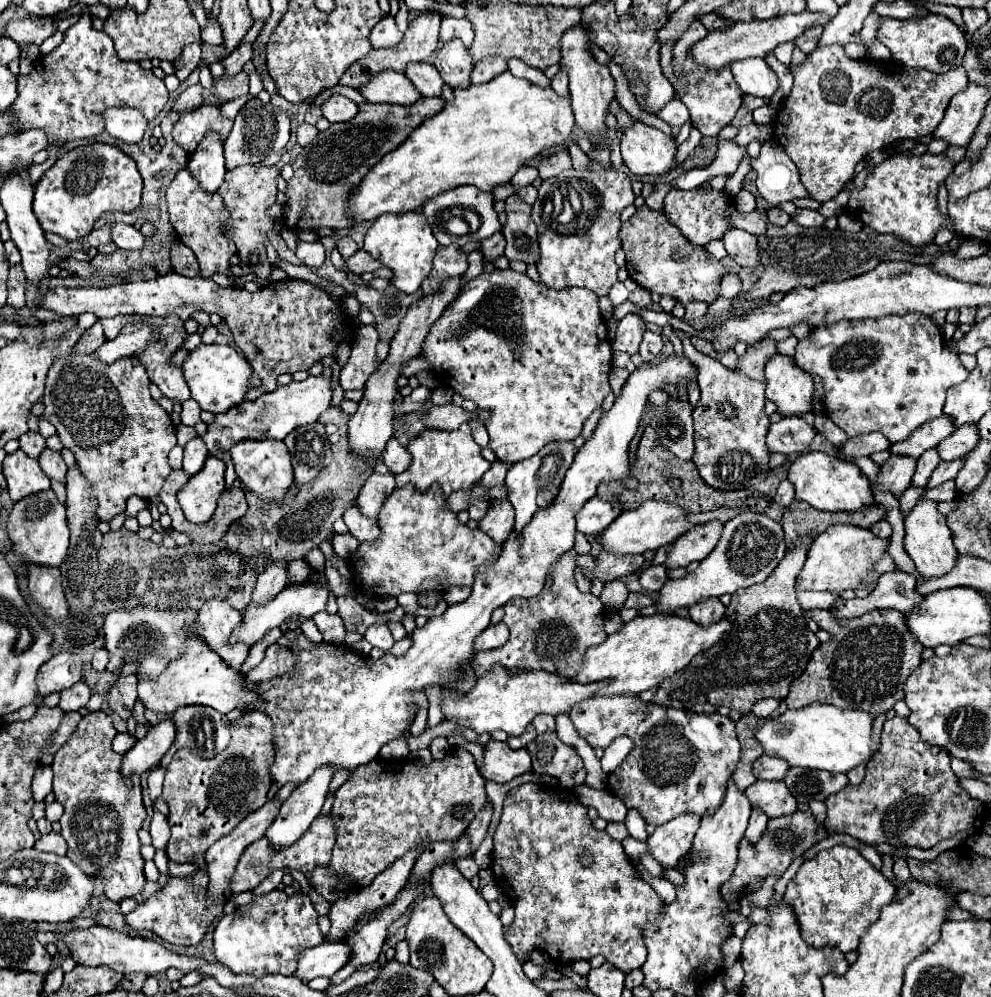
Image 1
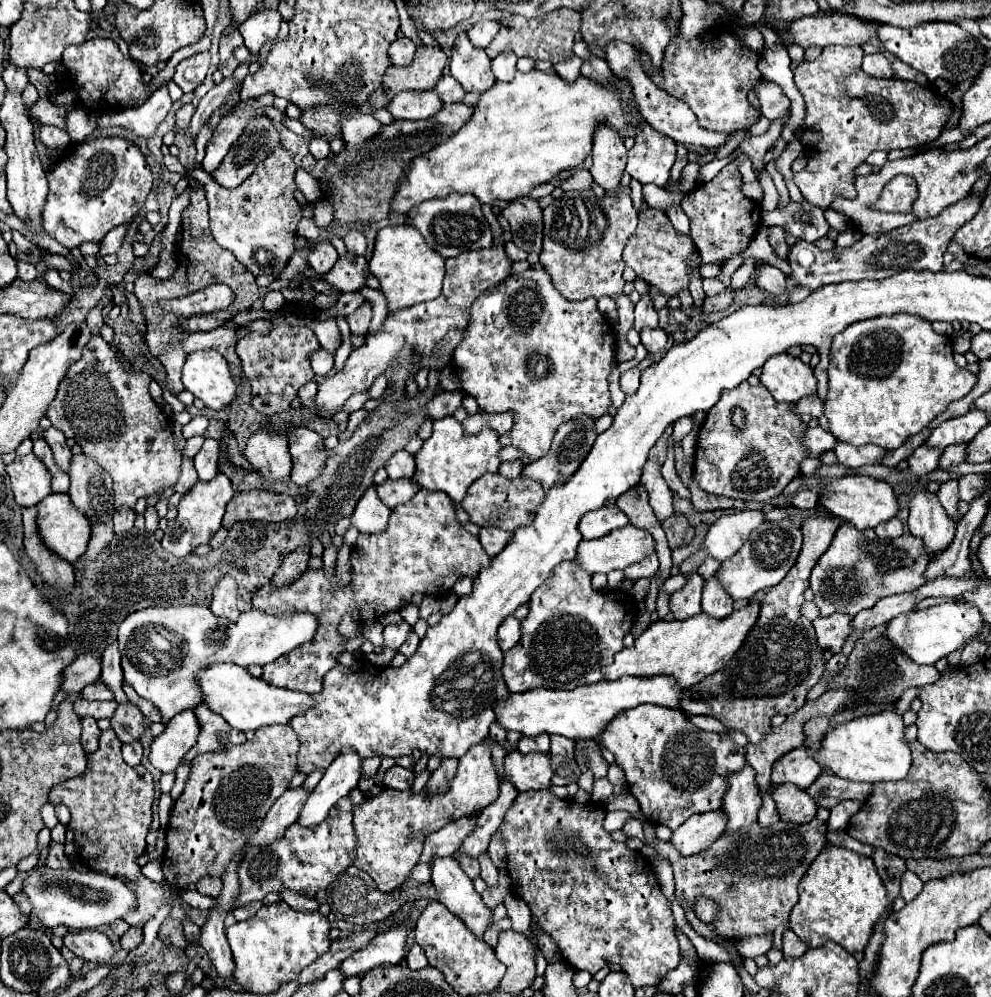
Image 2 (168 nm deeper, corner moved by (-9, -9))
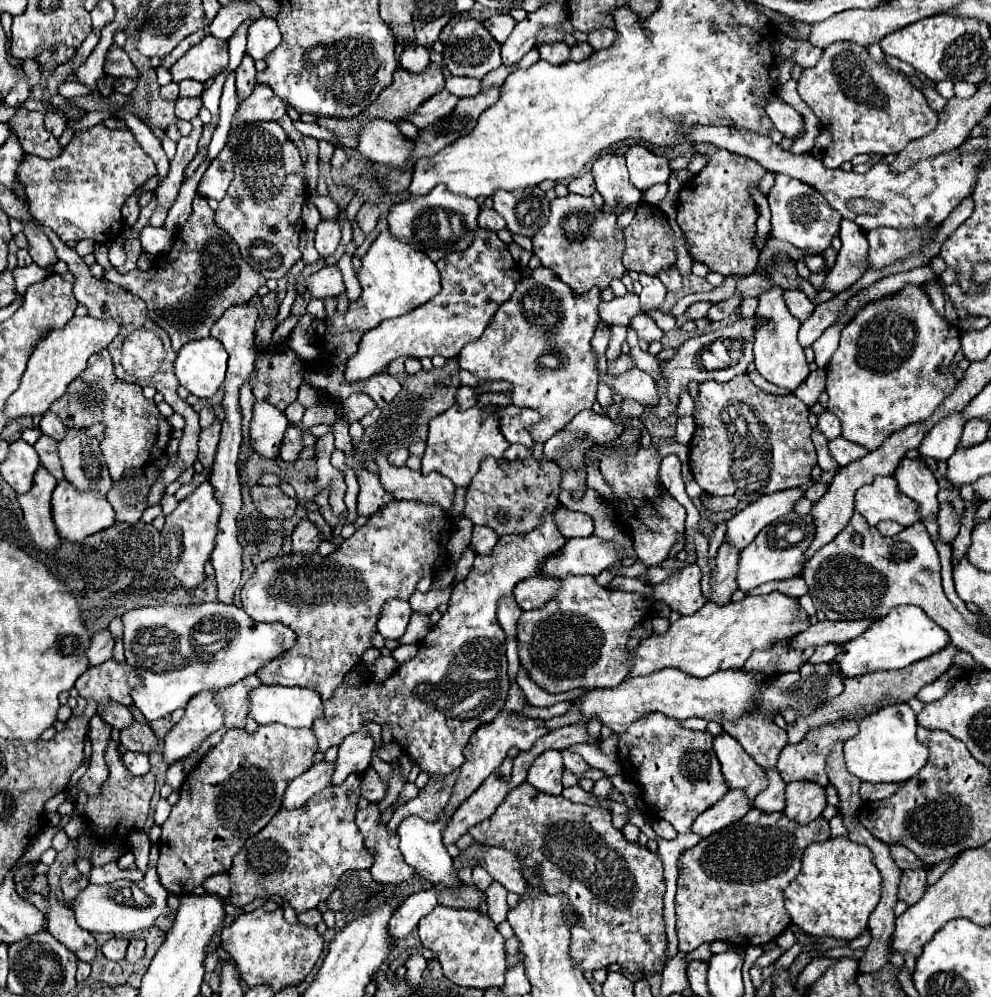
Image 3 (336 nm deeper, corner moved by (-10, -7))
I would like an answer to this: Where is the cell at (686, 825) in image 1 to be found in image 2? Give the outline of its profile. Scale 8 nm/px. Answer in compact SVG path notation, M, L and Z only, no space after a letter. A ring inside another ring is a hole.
M723 811L693 815L679 829L673 831L673 847L687 857L705 851L715 839L721 837L721 833L725 831L725 823L727 821Z

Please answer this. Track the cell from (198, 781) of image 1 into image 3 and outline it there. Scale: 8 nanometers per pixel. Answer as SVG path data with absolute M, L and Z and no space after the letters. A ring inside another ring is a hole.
M260 725L256 733L246 733L244 729L226 731L222 741L186 775L180 799L162 825L158 841L162 885L170 893L186 897L206 877L226 873L244 841L266 827L280 811L288 783L312 767L316 751L318 739L312 729Z

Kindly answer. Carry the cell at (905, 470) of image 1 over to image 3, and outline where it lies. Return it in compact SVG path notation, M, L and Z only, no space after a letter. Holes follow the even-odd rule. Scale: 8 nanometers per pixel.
M958 411L958 413L952 413L950 417L942 419L938 425L934 425L922 445L918 447L920 455L928 455L932 459L948 459L956 449L958 449L958 443L960 443L960 437L962 437L962 429L966 425L966 417L962 417L964 411Z

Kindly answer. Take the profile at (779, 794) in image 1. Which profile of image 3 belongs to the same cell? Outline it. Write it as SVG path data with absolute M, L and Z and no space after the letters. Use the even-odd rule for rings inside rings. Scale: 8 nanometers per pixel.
M796 781L786 785L786 809L784 813L798 821L800 825L806 825L822 815L826 807L824 787L814 785L812 781Z

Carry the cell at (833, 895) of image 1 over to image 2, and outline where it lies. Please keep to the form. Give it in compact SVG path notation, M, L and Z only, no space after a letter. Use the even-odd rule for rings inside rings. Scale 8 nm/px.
M831 847L821 851L807 869L807 875L799 883L799 903L791 909L789 929L809 947L823 947L827 941L835 941L851 955L865 951L869 945L873 927L891 911L887 889L877 875L871 857L859 855L845 847Z

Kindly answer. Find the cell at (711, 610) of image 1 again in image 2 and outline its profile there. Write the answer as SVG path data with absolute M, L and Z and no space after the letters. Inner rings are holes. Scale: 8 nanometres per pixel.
M711 577L709 581L705 581L701 607L707 615L711 615L715 619L725 619L733 611L733 599L719 585L717 577Z

